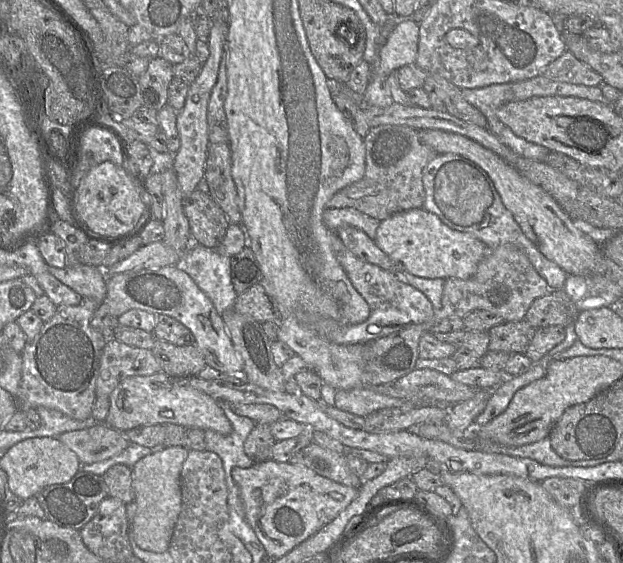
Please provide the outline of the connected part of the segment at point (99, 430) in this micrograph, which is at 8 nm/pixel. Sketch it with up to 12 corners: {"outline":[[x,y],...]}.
{"outline":[[105,423],[60,434],[81,464],[121,453],[129,441]]}

